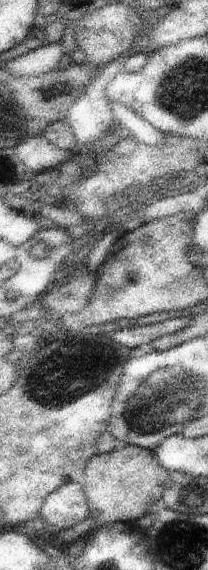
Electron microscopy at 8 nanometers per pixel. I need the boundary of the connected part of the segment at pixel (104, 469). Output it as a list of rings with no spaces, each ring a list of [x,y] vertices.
[[[123,444],[116,449],[104,453],[98,453],[88,461],[85,467],[85,480],[83,490],[90,504],[91,517],[95,519],[95,527],[106,524],[124,522],[136,522],[140,517],[153,511],[154,504],[162,499],[169,485],[172,483],[171,472],[169,472],[157,458],[157,454],[149,449],[144,449],[132,444]]]

